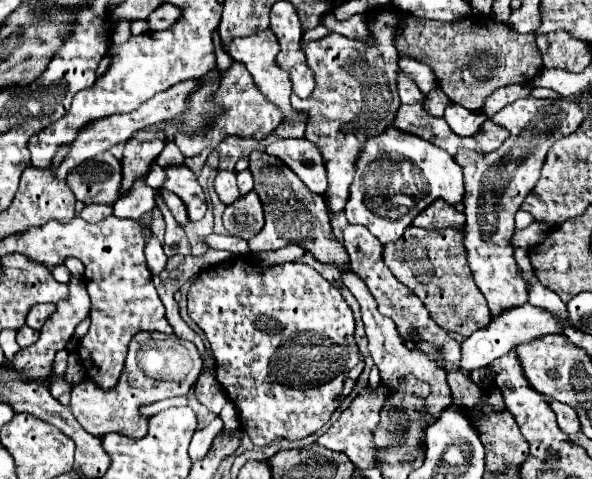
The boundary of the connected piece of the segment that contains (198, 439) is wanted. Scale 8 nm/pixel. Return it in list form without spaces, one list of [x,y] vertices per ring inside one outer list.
[[[214,418],[204,430],[196,430],[192,442],[190,442],[190,458],[192,462],[204,458],[204,454],[208,452],[208,446],[212,444],[216,432],[222,430],[222,420],[220,418]]]

